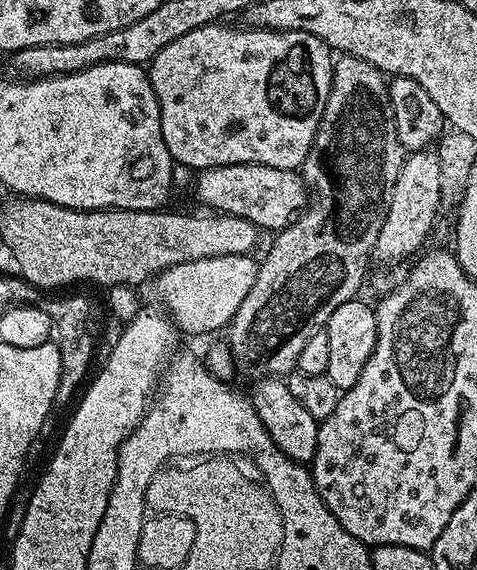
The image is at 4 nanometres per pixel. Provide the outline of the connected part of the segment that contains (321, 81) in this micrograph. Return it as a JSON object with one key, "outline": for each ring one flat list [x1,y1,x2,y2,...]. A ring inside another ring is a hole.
{"outline":[[214,23,204,25,195,31,187,31,187,35,179,35,175,43,167,43,159,55,155,55,147,66,149,82,157,96,159,115,161,116,161,134,163,143,167,143,167,151,174,162,186,165,192,171,214,169,224,165,262,165,263,167,279,167,280,169,300,170,305,164,307,155,313,146,317,128,321,122,323,111,327,107,327,95,333,82,334,54,324,41,315,35,307,35,303,31,275,31,244,27,236,29,233,23]]}

